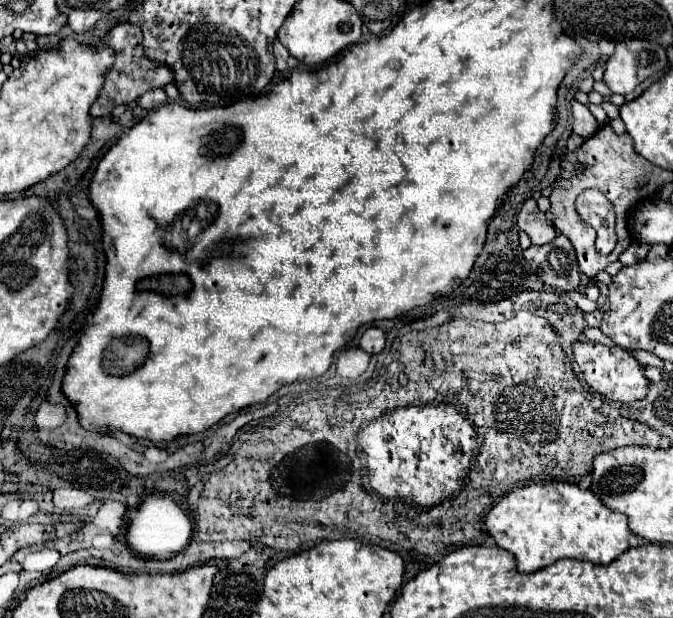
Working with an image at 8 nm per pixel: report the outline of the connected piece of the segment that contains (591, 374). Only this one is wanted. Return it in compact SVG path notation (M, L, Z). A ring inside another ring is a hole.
M582 341L582 343L574 343L574 359L580 365L586 383L592 387L592 391L604 395L606 399L612 401L622 401L622 403L630 403L630 401L638 401L644 399L648 393L648 379L644 377L642 365L624 349L620 347L604 347L598 343L590 343L590 341Z

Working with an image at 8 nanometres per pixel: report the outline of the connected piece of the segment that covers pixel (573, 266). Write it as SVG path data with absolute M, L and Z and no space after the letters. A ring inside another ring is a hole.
M558 235L554 241L550 241L548 245L532 245L530 249L524 251L524 259L530 263L530 269L534 273L540 275L540 279L550 285L550 287L556 287L556 289L562 289L562 291L572 291L572 289L578 289L580 285L580 271L578 271L578 261L576 261L576 251L572 247L572 243L568 241L568 237L564 235Z

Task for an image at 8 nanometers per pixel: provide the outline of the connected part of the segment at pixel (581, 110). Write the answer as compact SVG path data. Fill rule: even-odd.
M572 101L572 115L574 115L574 133L582 139L590 139L600 127L592 111L578 101Z

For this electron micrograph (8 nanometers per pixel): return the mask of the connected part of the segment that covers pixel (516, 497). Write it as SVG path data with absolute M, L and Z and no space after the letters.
M538 481L512 489L486 515L486 529L498 547L516 555L522 573L538 571L566 557L608 565L628 549L632 535L624 513L608 509L590 489L580 489L572 481Z

